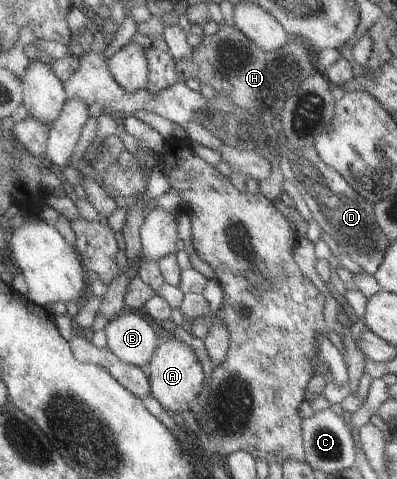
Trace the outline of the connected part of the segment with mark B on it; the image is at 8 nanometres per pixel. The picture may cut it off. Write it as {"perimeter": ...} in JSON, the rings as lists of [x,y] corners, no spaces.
{"perimeter":[[[125,311],[104,330],[108,345],[122,361],[146,367],[158,347],[159,338],[150,321],[132,311]]]}

